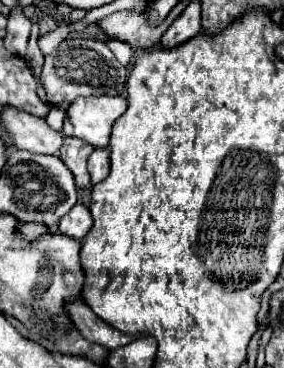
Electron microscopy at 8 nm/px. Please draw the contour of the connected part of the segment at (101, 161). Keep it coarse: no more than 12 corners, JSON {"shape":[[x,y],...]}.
{"shape":[[96,149],[88,159],[92,185],[110,173],[110,151]]}

